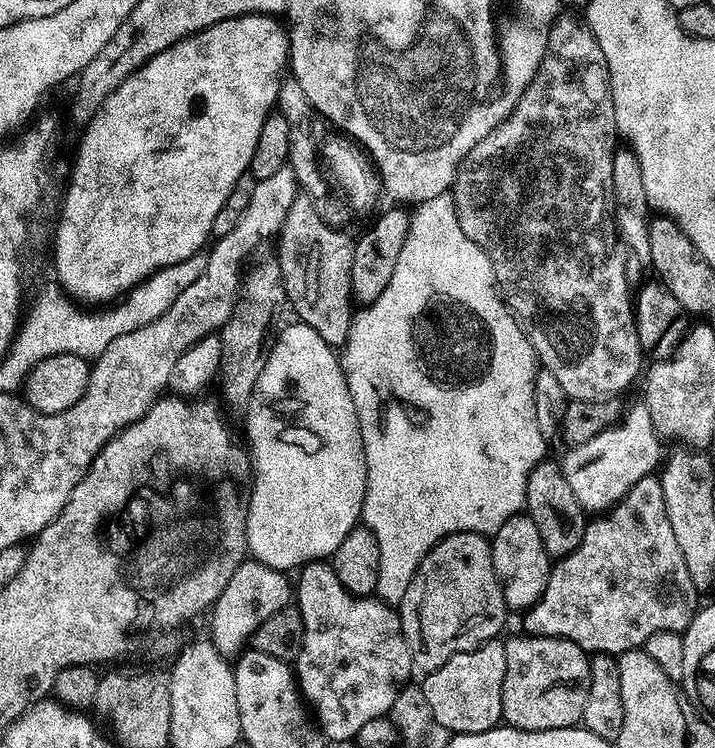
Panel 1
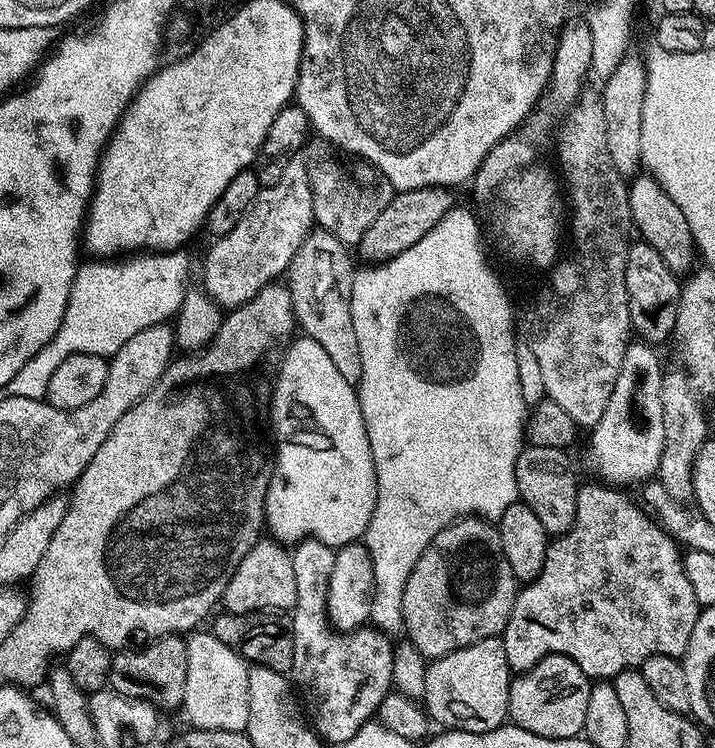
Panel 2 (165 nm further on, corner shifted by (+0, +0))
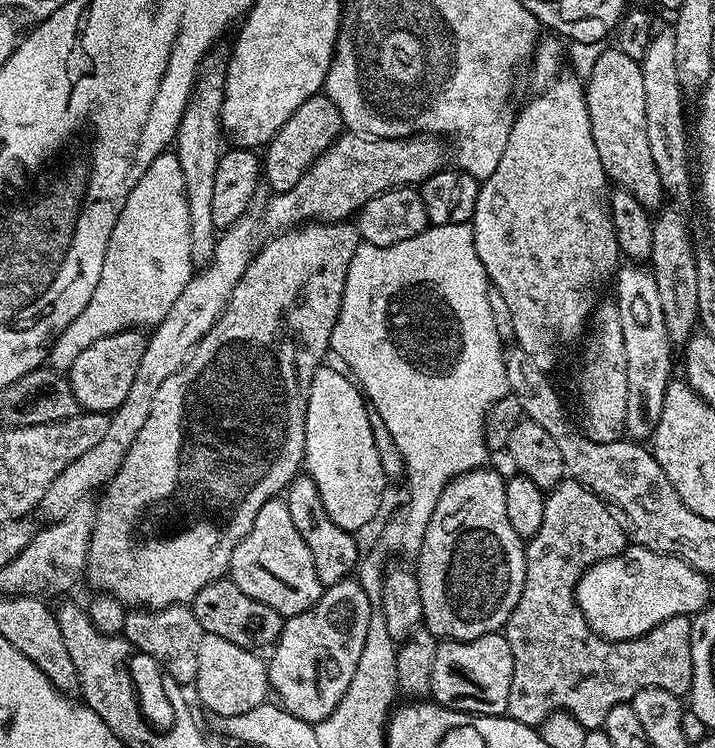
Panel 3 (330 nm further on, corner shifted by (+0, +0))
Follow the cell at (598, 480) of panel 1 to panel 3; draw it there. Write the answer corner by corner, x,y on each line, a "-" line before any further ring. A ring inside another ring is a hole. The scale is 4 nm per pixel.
628,262
617,271
614,277
616,293
614,299
618,314
622,314
622,339
626,342
626,426
627,435
637,442
647,441
653,434
662,414
662,402
668,389
669,380
673,379
672,351
674,345
668,337
665,315
662,314
661,301
655,278
647,267
636,262

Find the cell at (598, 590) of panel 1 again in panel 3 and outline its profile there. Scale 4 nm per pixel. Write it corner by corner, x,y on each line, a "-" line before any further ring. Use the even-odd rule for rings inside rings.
565,478
560,481
545,495
544,509
542,510
542,526
538,534
534,534
532,539
527,541
524,549
524,585
522,594
518,598
518,606
510,614
508,623
504,625
502,634
510,642
510,654
514,654
514,678
510,678
510,702
508,703
507,715
513,720
539,726
543,724
550,714
555,712
568,712
578,721
583,728
596,730
603,725
606,714
614,710
614,706
626,704
632,701
634,696
640,690
646,690
647,687
657,687
661,690
668,690
679,698
684,698
692,691
692,655
690,654
690,642
692,641
692,622
687,616
675,616
658,626
654,626
645,636
639,636
633,640
608,640
604,636
598,635
586,622
582,610
576,605
576,587
582,578
582,574
588,569
594,567
598,562
614,558
618,553
624,551
626,547
626,533
623,524
616,519
616,513
595,496
586,486
582,486
576,480

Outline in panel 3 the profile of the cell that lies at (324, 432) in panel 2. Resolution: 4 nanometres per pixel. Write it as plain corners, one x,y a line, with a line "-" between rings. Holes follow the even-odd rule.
321,366
310,382
303,467
314,480
328,517
347,532
356,534
375,518
386,481
378,462
374,433
370,431
365,397
339,367
328,367

